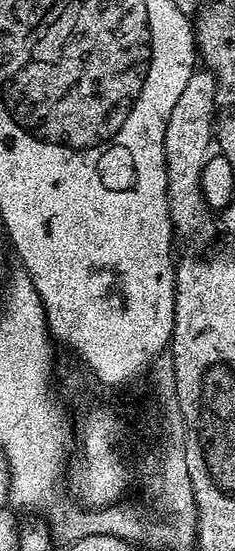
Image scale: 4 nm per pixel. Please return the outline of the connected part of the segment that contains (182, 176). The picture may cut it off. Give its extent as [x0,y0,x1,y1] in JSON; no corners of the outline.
[164,69,217,239]

